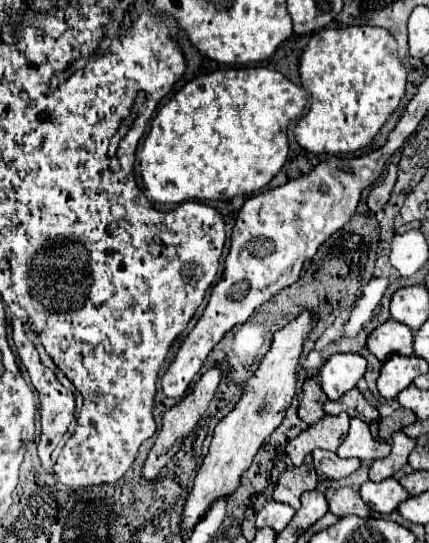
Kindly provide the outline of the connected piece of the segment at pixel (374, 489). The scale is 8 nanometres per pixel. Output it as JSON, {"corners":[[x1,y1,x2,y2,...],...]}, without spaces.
{"corners":[[388,478,384,482,366,482,360,488,360,496,374,512,380,514,394,512,404,500,410,498,410,494,394,478]]}

